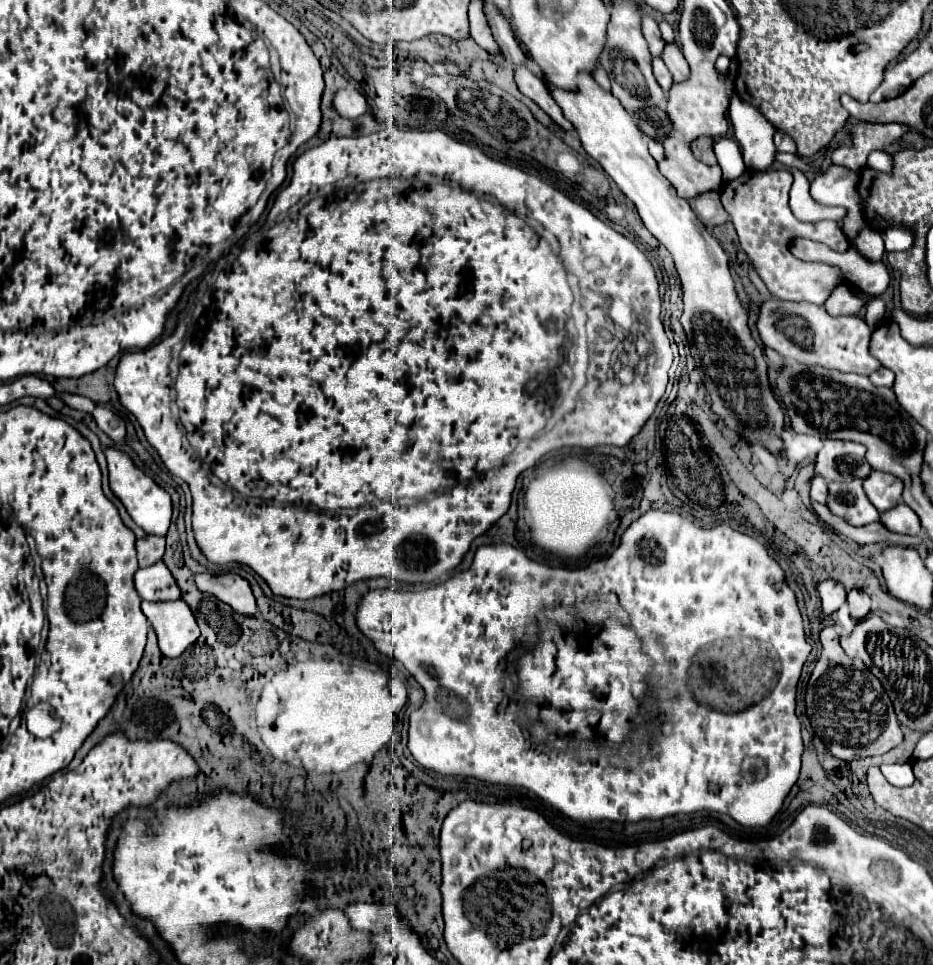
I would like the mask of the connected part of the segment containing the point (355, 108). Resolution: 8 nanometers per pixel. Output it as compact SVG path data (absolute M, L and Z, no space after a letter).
M340 89L334 95L334 109L346 119L356 119L366 111L366 99L356 89Z

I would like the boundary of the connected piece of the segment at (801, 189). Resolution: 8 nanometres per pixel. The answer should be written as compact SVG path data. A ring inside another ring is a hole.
M792 169L794 183L790 189L790 209L800 221L820 221L820 219L832 219L832 221L842 221L846 217L844 207L820 207L816 201L812 201L808 187L810 181L804 177L802 171Z

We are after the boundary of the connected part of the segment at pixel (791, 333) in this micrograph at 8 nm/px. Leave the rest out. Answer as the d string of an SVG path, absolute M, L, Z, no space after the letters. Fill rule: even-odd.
M772 297L764 301L756 327L766 347L808 367L826 367L842 373L858 373L864 377L870 377L880 367L880 361L868 353L872 329L856 315L832 317L822 305L792 303Z

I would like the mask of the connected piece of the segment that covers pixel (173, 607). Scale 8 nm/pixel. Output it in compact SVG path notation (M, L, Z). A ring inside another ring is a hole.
M182 599L166 603L142 601L142 613L156 631L160 651L166 657L178 657L200 635L194 615Z

